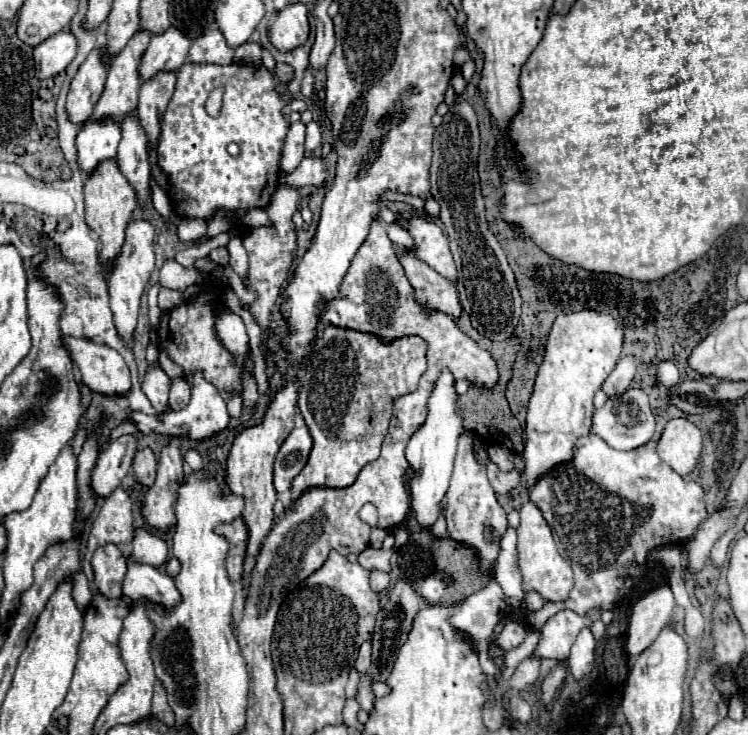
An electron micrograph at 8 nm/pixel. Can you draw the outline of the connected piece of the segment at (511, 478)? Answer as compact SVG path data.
M515 455L514 468L511 472L503 472L499 470L497 464L489 462L487 464L487 474L489 474L489 482L495 490L497 496L509 496L519 484L521 484L521 473L524 468L522 455Z

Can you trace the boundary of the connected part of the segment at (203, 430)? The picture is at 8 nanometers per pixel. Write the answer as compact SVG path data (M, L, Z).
M195 374L195 378L193 378L191 402L187 404L187 408L183 408L179 412L163 414L163 416L147 416L143 412L129 412L127 418L137 426L137 432L141 432L145 436L149 436L153 432L153 434L169 436L169 438L189 438L189 440L209 440L229 426L229 414L227 414L225 402L217 394L215 386L205 382L201 378L201 374Z

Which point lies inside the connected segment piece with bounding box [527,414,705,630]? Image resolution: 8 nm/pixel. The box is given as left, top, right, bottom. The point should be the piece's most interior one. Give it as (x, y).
(608, 509)

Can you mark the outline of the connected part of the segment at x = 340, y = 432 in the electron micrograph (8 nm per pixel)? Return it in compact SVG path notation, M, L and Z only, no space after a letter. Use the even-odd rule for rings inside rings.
M323 326L323 336L317 338L317 346L307 360L305 374L301 378L299 408L313 434L313 450L309 462L301 474L293 480L293 500L305 494L311 488L347 488L351 486L361 468L379 458L383 438L389 428L393 402L417 388L421 374L427 370L427 342L419 336L399 336L391 342L383 342L375 334L357 332L349 328Z

